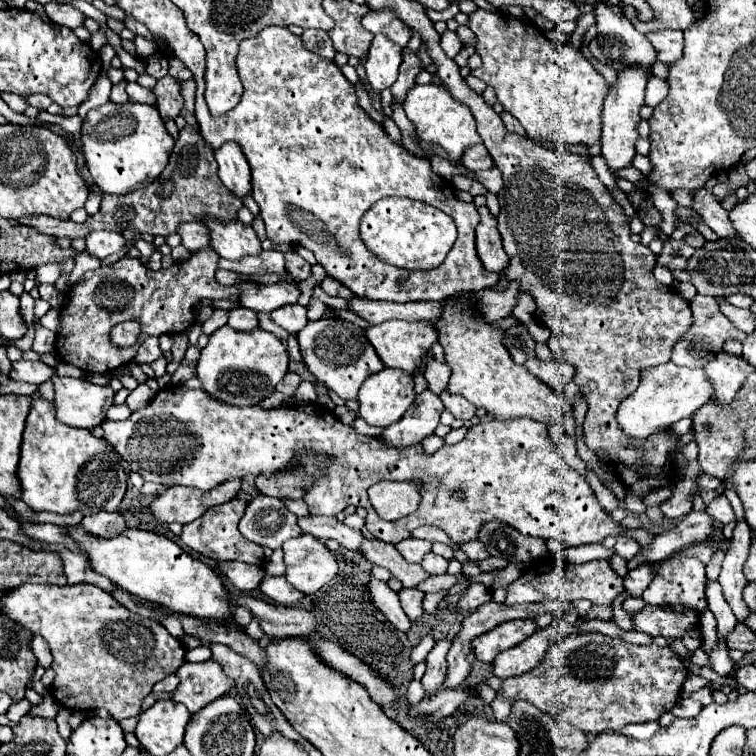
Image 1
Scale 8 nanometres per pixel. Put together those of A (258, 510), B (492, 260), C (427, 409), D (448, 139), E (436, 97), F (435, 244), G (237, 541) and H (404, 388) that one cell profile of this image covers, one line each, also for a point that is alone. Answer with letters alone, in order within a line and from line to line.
A
B
C
D E
F
G
H

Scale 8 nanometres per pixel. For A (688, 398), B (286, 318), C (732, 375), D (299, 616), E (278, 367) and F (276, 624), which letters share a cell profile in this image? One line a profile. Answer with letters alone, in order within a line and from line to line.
A
B
C
D F
E

